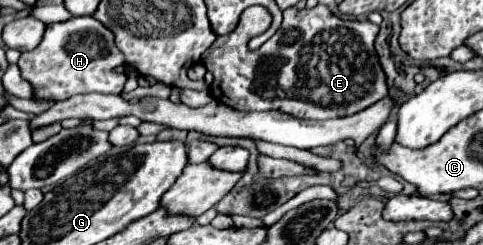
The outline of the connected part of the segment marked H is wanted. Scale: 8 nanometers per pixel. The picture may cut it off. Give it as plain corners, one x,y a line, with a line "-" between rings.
72,17
46,25
40,45
22,53
18,59
22,77
38,89
40,97
56,97
58,101
78,93
122,93
126,75
114,73
114,67
122,63
124,57
120,57
112,33
94,17

